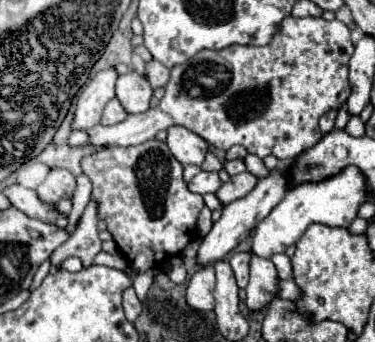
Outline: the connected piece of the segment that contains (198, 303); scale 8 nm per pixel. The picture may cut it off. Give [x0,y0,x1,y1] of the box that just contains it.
[186,264,216,310]

